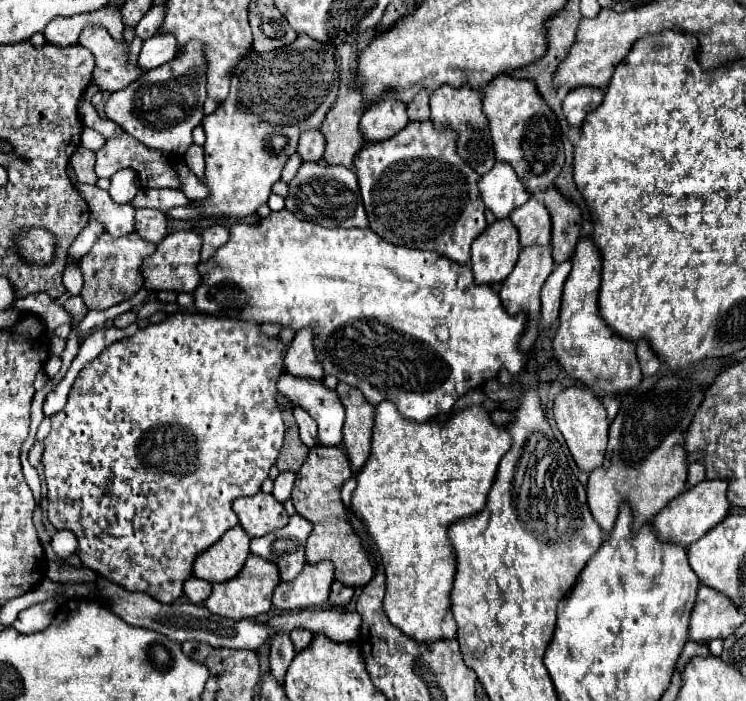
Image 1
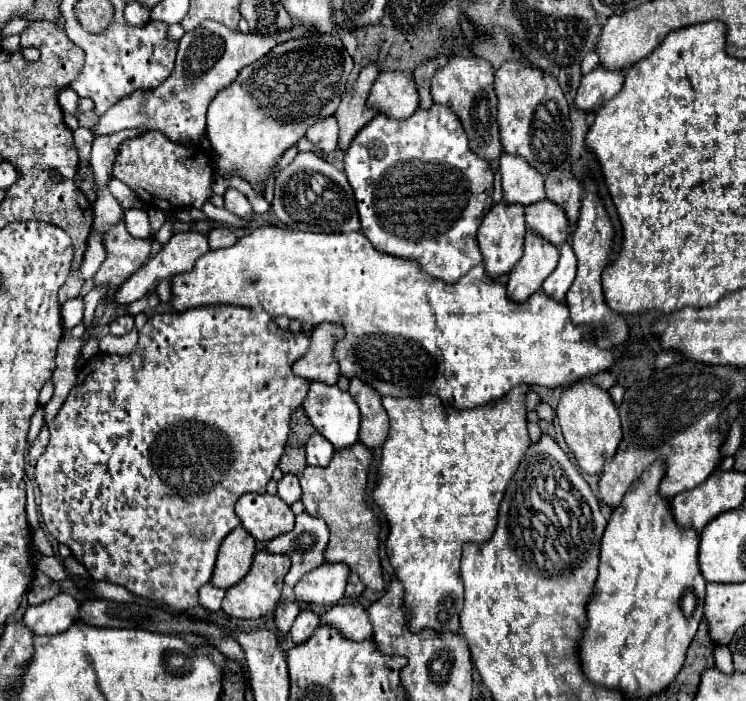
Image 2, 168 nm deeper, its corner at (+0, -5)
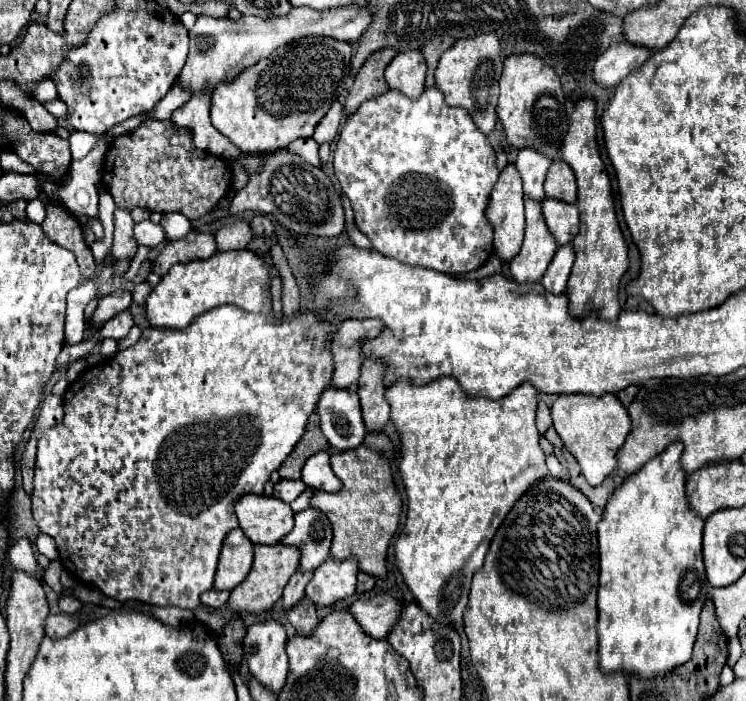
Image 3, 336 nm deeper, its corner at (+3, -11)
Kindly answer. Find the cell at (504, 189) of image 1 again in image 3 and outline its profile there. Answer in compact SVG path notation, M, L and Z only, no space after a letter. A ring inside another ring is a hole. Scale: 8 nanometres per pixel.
M522 149L516 157L514 167L518 169L524 185L524 195L534 201L544 201L544 189L542 183L546 179L546 171L550 167L552 159L544 159L544 155L536 155L536 151Z

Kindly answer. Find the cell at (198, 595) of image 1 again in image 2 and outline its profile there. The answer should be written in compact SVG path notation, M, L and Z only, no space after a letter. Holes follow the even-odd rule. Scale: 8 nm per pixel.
M211 583L203 585L203 589L199 589L199 603L209 611L219 611L223 597L225 597L225 589L213 587Z

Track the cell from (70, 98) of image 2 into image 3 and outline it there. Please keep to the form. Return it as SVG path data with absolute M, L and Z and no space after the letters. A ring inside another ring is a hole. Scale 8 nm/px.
M52 79L40 81L40 87L36 87L36 99L40 103L50 103L50 101L58 99L58 91L56 91L56 85Z

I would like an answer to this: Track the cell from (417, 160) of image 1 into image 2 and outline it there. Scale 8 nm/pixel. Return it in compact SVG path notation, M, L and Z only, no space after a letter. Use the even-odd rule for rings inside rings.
M433 103L431 109L417 109L403 121L379 113L347 147L343 169L355 193L361 231L375 249L399 259L413 259L425 273L447 283L459 281L469 269L483 261L477 229L493 205L493 169L487 161L471 153L467 133L451 109ZM427 165L437 165L437 169L443 167L445 171L427 173Z

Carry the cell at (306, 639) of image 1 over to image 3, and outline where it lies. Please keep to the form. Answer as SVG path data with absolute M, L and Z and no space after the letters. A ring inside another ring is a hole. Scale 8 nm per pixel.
M304 597L302 603L298 603L296 607L292 607L292 611L288 611L288 621L292 623L298 635L310 635L318 625L316 605Z

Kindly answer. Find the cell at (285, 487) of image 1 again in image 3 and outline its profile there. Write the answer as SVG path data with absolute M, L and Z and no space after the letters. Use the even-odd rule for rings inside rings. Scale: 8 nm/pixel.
M280 479L276 485L274 485L274 497L284 501L284 503L292 503L302 491L306 489L306 483L304 481L292 481L292 479Z

